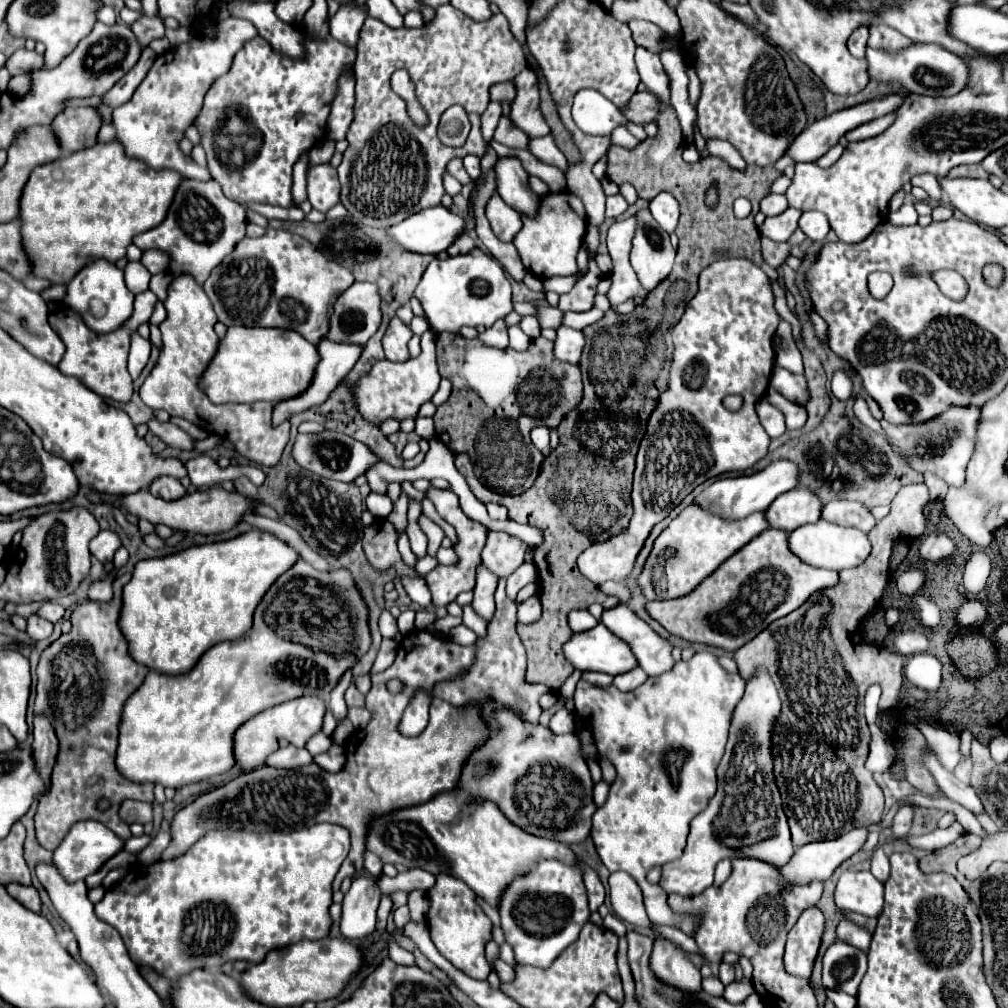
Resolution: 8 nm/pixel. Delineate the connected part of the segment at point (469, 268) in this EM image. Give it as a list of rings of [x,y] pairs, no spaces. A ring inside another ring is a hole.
[[[473,249],[463,255],[433,259],[425,269],[421,283],[415,289],[415,297],[421,301],[425,315],[429,317],[433,333],[459,333],[463,325],[491,327],[499,317],[513,311],[511,283],[503,267],[483,249]]]

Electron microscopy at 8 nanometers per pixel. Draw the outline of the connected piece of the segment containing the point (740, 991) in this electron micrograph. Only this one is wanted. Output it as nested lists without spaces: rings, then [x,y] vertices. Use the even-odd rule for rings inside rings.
[[[743,979],[743,981],[733,981],[733,983],[729,983],[727,987],[725,987],[725,999],[729,1001],[729,1003],[741,1003],[747,995],[751,995],[753,993],[753,985],[751,985],[751,981],[749,979]]]

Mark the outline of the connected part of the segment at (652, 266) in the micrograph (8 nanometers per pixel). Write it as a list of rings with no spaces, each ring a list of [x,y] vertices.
[[[639,209],[635,219],[637,227],[631,249],[631,265],[643,289],[651,291],[671,273],[675,249],[669,241],[669,235],[661,231],[649,209]]]

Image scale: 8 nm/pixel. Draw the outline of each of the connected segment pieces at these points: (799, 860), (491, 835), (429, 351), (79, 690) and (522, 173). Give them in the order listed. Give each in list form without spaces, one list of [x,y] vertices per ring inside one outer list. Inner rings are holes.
[[[853,829],[841,839],[807,843],[799,847],[791,861],[779,869],[779,875],[787,885],[827,881],[843,861],[861,849],[865,839],[867,829]]]
[[[461,791],[439,793],[435,799],[423,805],[373,819],[367,835],[367,847],[379,855],[383,863],[393,863],[401,869],[421,867],[433,875],[443,871],[459,877],[475,891],[475,895],[485,899],[495,909],[499,909],[501,891],[505,891],[505,887],[509,887],[517,875],[527,875],[541,859],[557,859],[583,871],[583,883],[587,887],[587,897],[591,899],[591,911],[597,911],[605,901],[605,887],[599,881],[597,871],[579,859],[569,847],[553,839],[525,833],[509,823],[495,803],[479,803]]]
[[[431,331],[421,335],[423,339],[423,351],[417,359],[409,359],[403,363],[393,363],[393,361],[377,361],[373,369],[357,383],[355,387],[355,399],[357,399],[357,409],[365,419],[381,423],[387,417],[395,417],[397,421],[405,417],[415,417],[417,409],[431,399],[431,395],[439,387],[439,373],[437,373],[437,363],[435,363],[435,335]]]
[[[123,573],[113,583],[113,599],[111,601],[91,601],[85,599],[75,607],[71,613],[71,631],[61,633],[57,641],[53,641],[39,657],[37,665],[37,697],[35,697],[35,713],[49,713],[49,721],[55,729],[55,735],[59,739],[59,753],[51,775],[51,791],[45,795],[45,799],[39,799],[39,809],[35,815],[35,831],[37,841],[55,841],[55,825],[73,825],[75,821],[93,819],[109,827],[117,837],[129,839],[131,831],[129,825],[125,825],[117,811],[125,797],[137,799],[137,801],[153,801],[153,785],[137,785],[133,781],[127,781],[121,777],[115,769],[115,749],[117,749],[117,725],[121,719],[121,707],[123,701],[141,685],[145,675],[149,673],[147,667],[135,663],[127,651],[127,641],[121,635],[117,627],[119,609],[121,609],[121,591],[123,585],[131,579],[131,573]],[[99,799],[107,799],[111,807],[107,811],[99,811],[97,803]]]
[[[499,157],[495,165],[497,191],[519,213],[535,215],[539,195],[535,195],[527,185],[527,171],[517,157]]]

